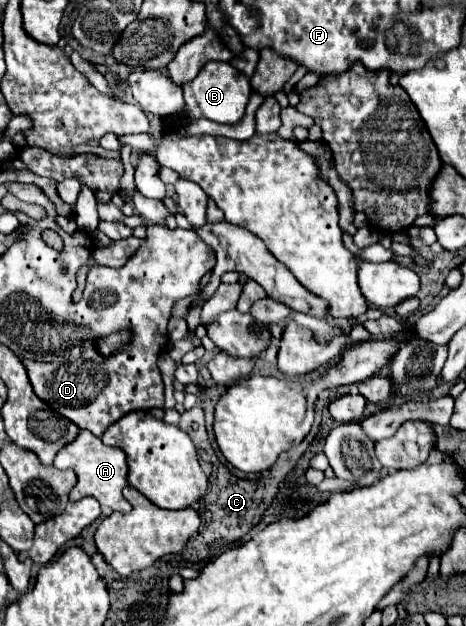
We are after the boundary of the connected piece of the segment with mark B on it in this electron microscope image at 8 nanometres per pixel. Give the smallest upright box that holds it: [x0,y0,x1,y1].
[182,62,252,124]

